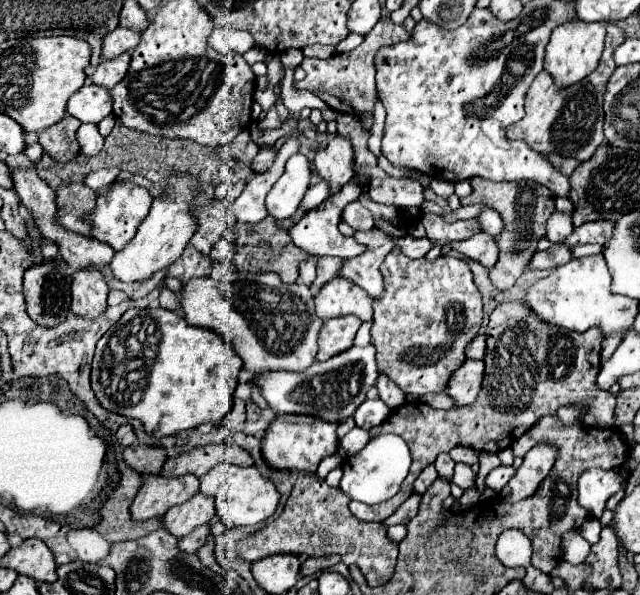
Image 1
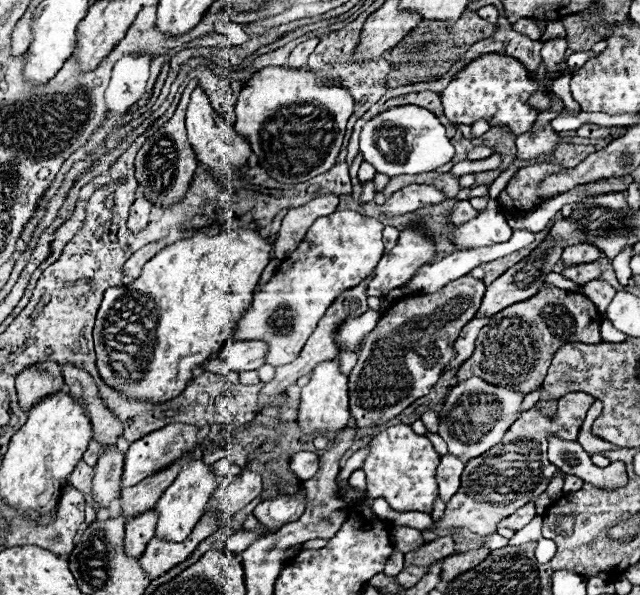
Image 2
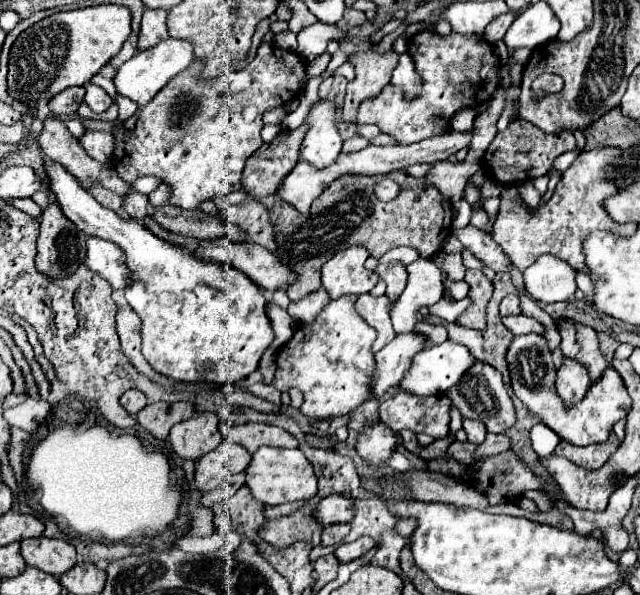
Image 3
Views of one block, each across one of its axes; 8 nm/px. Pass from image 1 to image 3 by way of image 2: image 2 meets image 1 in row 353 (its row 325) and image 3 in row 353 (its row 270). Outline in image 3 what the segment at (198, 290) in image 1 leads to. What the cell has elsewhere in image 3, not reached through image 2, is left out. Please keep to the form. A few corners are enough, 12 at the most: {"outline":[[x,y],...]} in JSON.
{"outline":[[330,300],[278,350],[274,386],[332,418],[370,398],[374,328]]}

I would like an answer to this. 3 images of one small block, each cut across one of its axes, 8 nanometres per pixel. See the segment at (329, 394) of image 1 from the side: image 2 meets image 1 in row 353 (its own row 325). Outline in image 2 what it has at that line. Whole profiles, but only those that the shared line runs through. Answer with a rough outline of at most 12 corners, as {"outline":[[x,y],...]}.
{"outline":[[380,310],[344,322],[336,336],[340,348],[356,350],[376,326]]}

